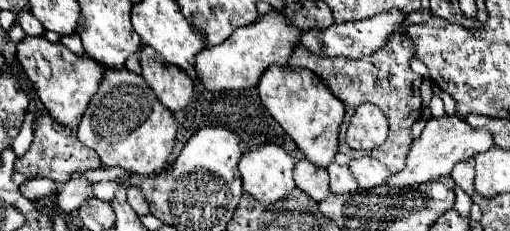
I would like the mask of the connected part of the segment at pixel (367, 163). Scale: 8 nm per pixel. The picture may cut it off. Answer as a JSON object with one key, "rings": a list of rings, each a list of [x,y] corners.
{"rings":[[[360,157],[360,159],[352,159],[350,161],[350,171],[354,173],[360,189],[372,189],[382,185],[388,177],[390,171],[384,163],[380,163],[374,157]]]}

